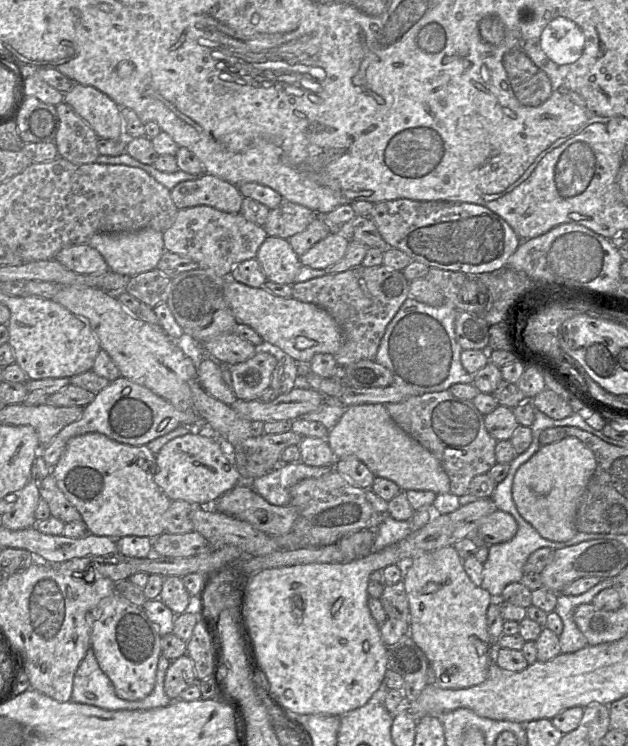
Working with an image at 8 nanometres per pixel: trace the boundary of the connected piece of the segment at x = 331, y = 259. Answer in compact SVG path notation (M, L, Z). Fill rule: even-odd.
M335 229L313 245L299 259L303 266L325 269L339 262L345 255L349 240Z

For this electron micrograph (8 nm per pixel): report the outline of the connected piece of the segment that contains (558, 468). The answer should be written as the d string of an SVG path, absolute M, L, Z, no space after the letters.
M575 437L541 446L515 473L512 496L518 512L543 538L554 542L570 540L578 533L576 512L596 465L593 452Z

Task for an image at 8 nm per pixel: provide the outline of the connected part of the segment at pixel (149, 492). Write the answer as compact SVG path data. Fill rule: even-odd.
M91 432L71 438L51 474L57 486L68 501L78 510L88 533L120 539L126 536L139 536L156 539L164 533L163 516L171 500L154 481L156 455L147 445L130 446L114 441L107 436Z

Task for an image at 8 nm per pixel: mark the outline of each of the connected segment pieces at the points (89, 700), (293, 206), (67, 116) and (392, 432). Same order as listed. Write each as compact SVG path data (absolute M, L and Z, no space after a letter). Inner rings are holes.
M90 646L84 659L79 664L73 680L73 688L71 695L71 702L93 705L105 710L119 711L119 710L149 710L158 707L165 707L171 703L171 699L167 696L164 690L164 681L166 671L170 665L170 660L163 654L158 660L156 682L151 693L142 700L128 701L119 698L114 690L113 684L108 676L100 669L99 664L94 655L93 648Z
M283 199L278 207L270 210L263 228L268 236L289 239L304 231L316 216L309 208Z
M61 102L55 107L59 128L54 143L59 156L73 164L94 163L100 155L95 131L67 103Z
M385 404L347 407L337 424L329 430L326 440L335 455L335 461L346 456L355 456L376 477L393 481L401 491L426 490L436 495L450 492L450 480L441 463L395 423Z

